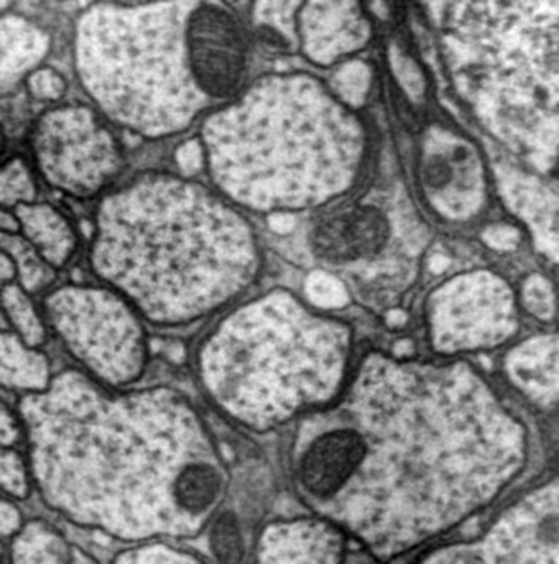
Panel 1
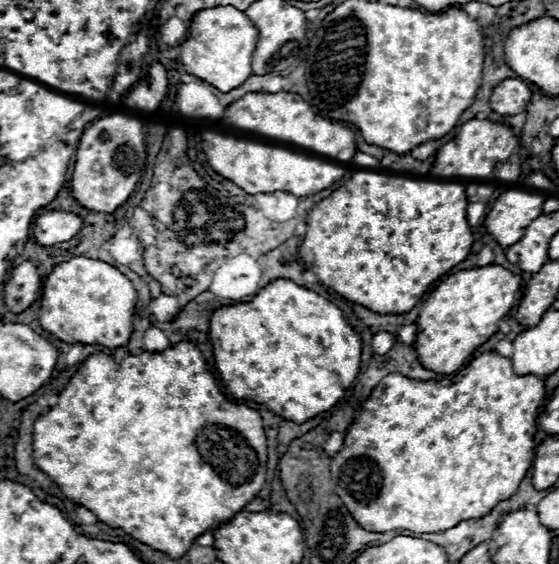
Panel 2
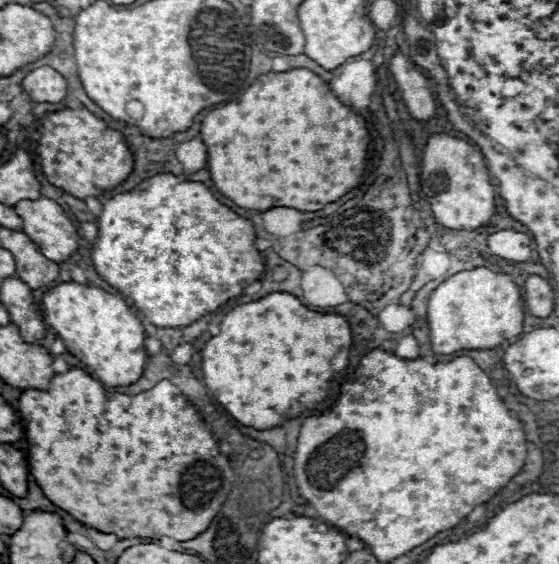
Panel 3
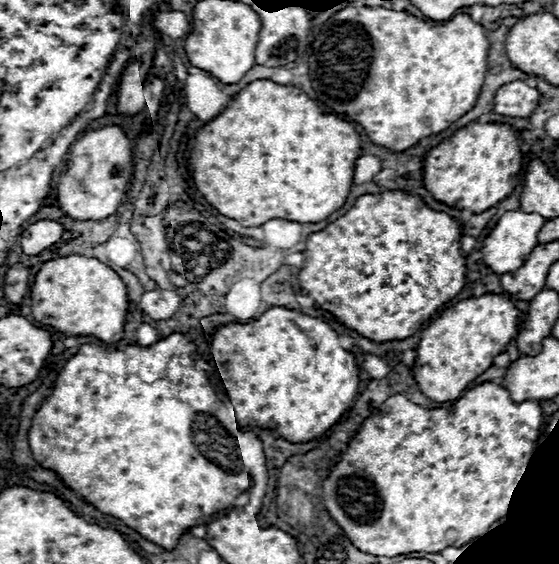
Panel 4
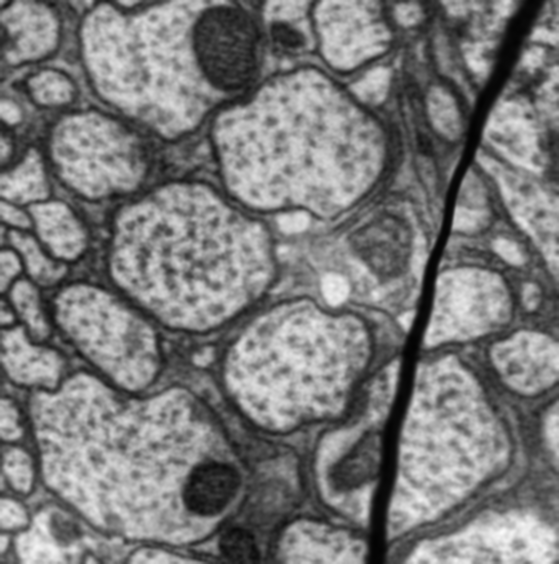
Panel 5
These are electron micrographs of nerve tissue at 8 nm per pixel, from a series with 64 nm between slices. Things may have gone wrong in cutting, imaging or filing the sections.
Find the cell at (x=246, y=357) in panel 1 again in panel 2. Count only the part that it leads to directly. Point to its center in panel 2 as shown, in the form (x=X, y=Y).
(x=288, y=349)

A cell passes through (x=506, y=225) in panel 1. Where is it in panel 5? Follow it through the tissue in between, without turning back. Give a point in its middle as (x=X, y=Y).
(x=514, y=256)

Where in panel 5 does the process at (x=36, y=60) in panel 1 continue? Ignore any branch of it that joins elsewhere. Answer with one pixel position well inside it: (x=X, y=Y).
(x=33, y=27)

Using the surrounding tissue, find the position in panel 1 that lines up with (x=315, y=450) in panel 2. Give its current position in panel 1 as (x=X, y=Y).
(x=245, y=457)

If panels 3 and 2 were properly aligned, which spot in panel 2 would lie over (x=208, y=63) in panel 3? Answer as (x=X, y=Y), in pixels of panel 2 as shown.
(x=347, y=74)

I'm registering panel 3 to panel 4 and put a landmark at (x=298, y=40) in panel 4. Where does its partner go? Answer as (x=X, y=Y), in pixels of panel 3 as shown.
(x=263, y=26)

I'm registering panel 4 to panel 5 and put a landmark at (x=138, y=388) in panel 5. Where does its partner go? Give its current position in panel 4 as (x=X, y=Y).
(x=434, y=399)

